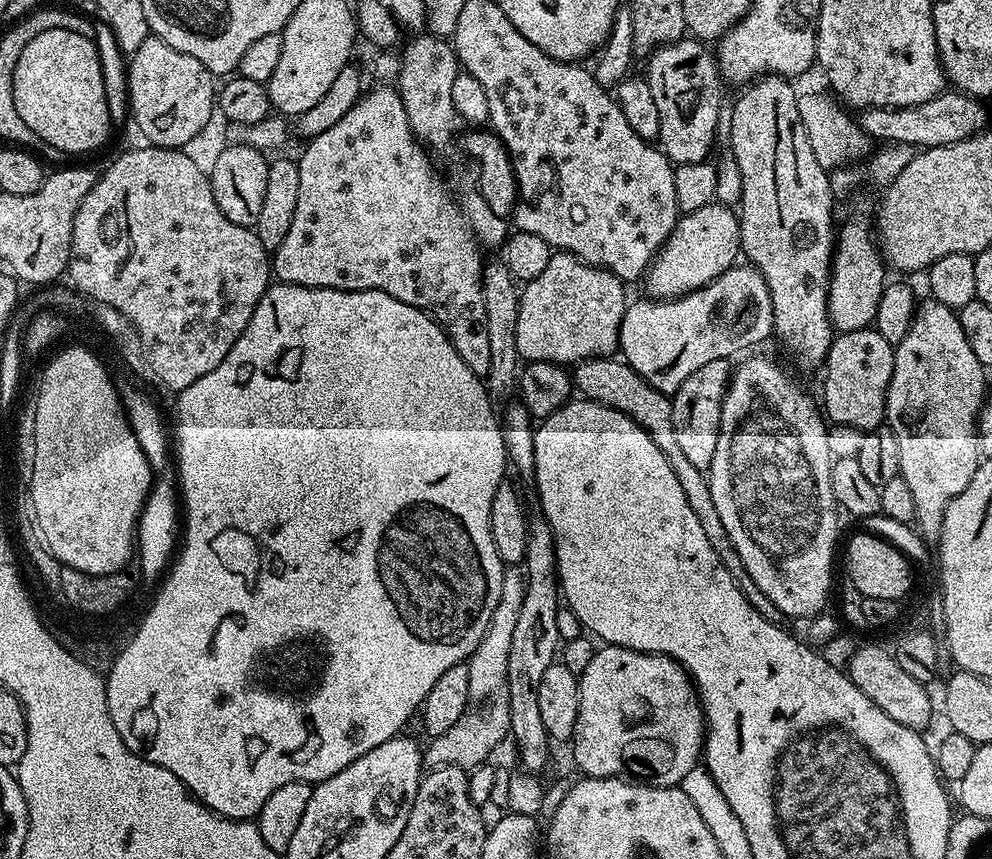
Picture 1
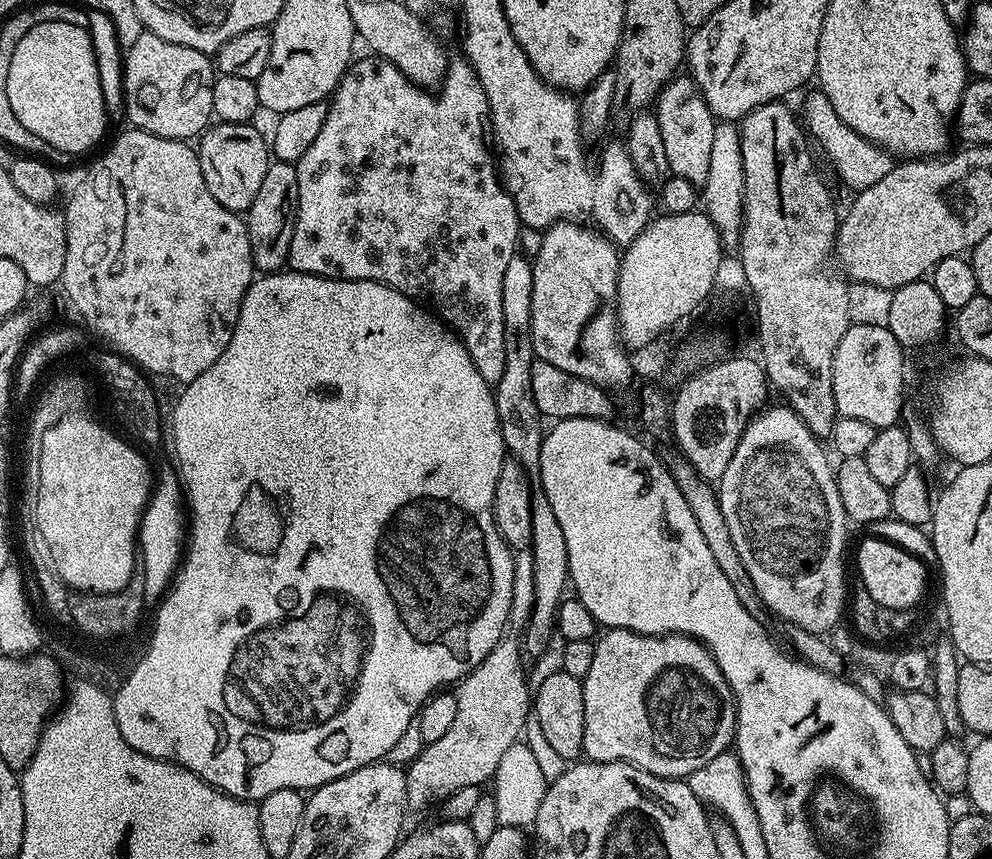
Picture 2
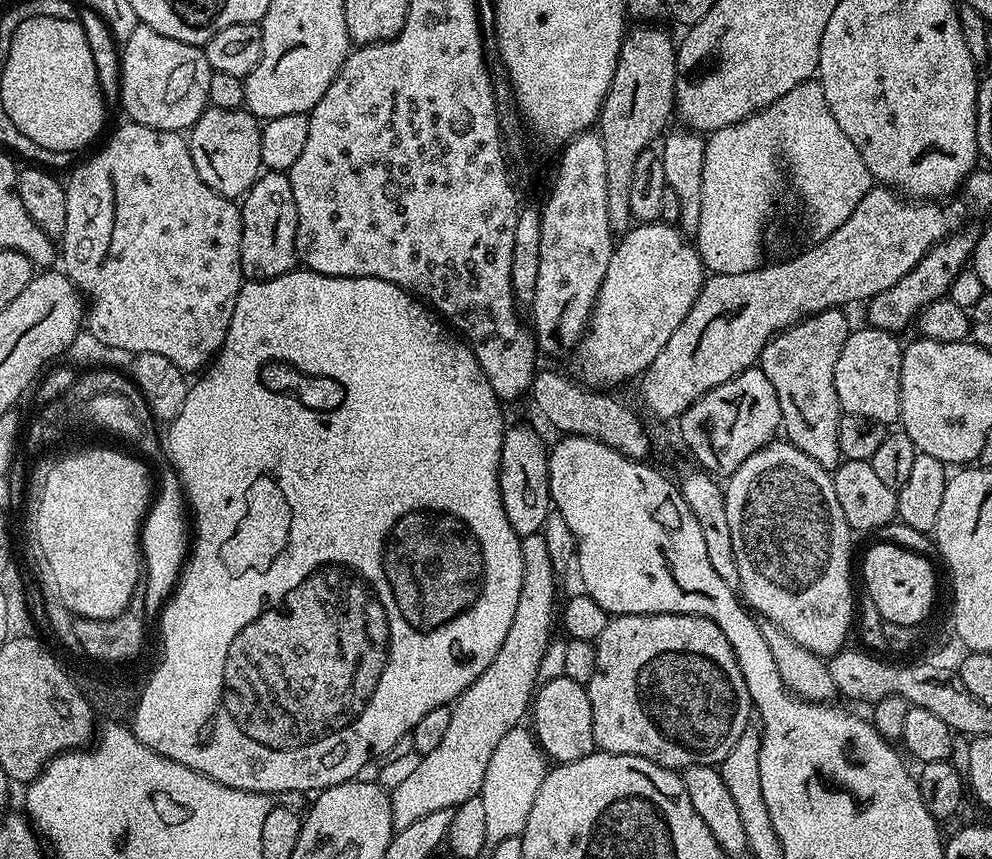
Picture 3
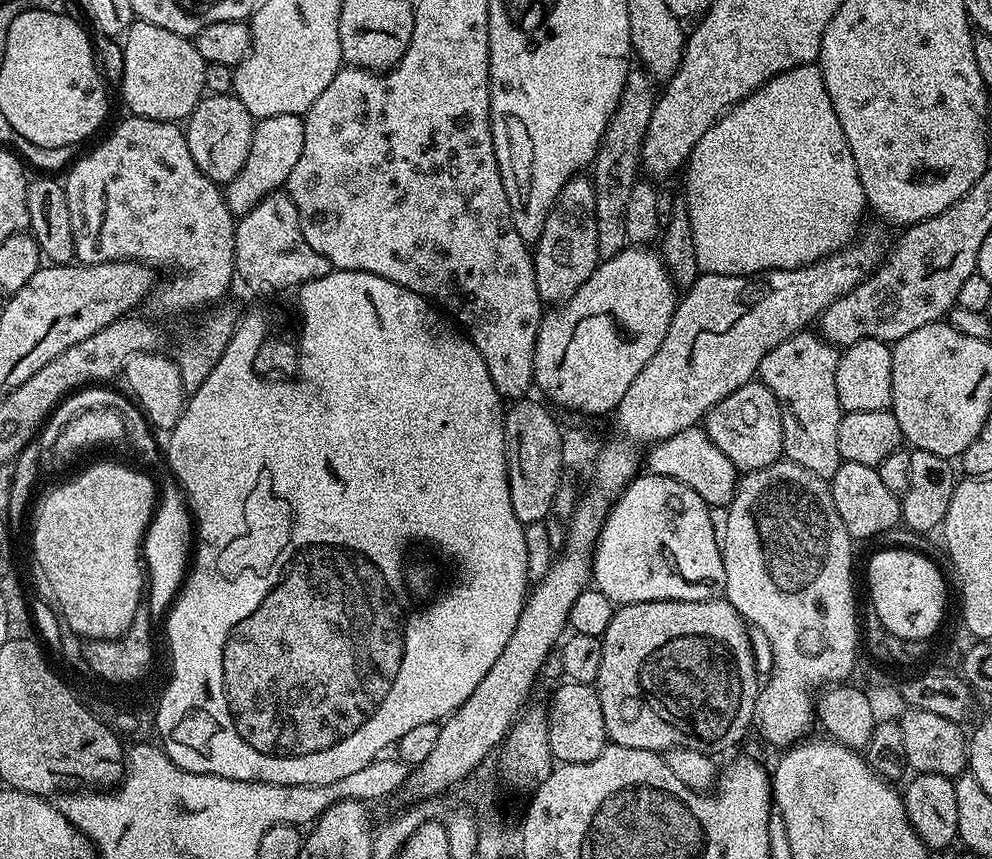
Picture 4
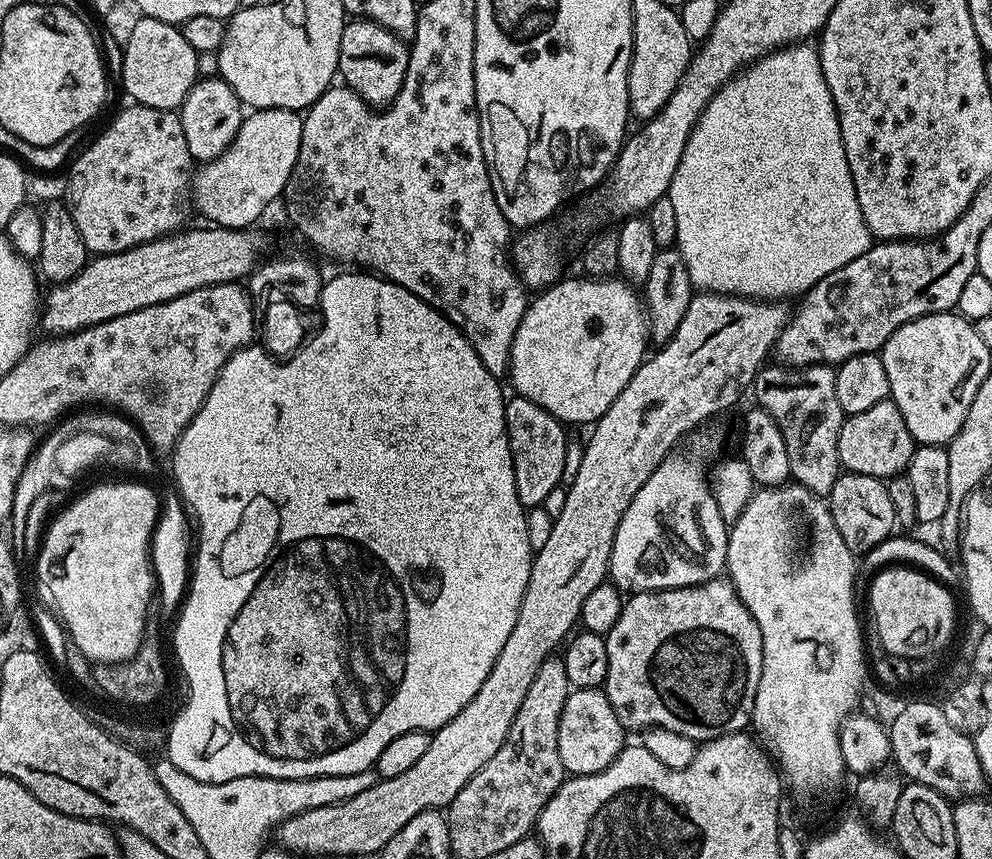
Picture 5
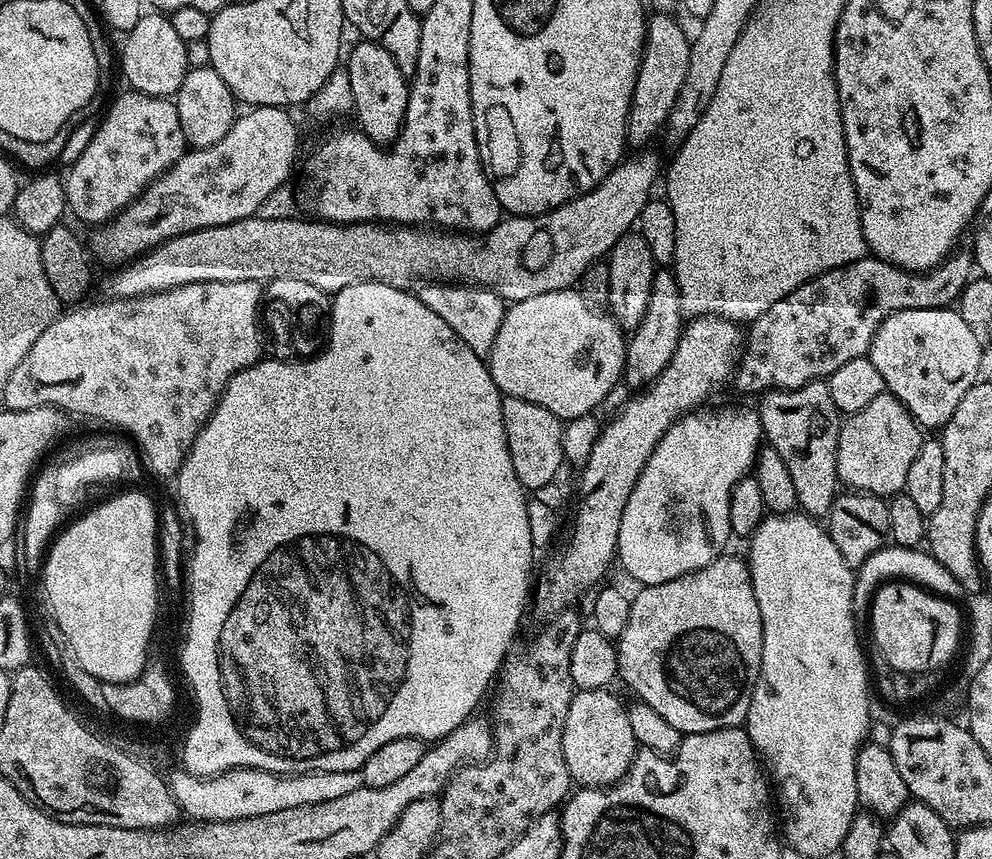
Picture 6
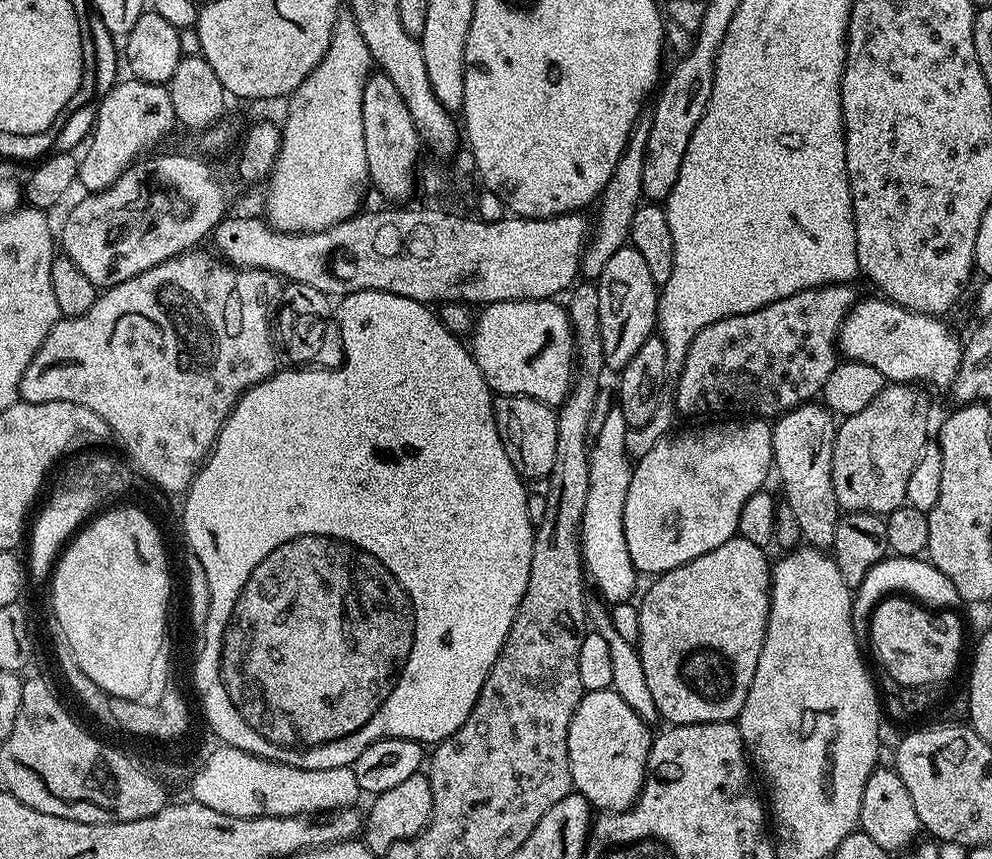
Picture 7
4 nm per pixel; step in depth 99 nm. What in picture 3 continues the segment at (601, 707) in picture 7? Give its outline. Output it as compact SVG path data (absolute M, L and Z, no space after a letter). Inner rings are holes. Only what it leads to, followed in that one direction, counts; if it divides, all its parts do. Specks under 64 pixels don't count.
M556 674L553 680L546 680L534 693L530 705L530 727L545 757L552 759L553 756L556 764L569 764L590 755L596 748L594 714L590 710L588 690L585 685L574 682L574 678L566 678L563 674Z

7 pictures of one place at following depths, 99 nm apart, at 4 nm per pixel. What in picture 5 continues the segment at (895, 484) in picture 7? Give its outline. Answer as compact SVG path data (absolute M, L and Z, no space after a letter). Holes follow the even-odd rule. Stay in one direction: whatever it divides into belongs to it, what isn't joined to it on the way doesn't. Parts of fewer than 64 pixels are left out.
M891 398L878 402L878 406L870 406L870 410L862 410L862 414L848 416L838 434L838 458L841 469L870 474L883 481L899 476L907 469L912 451L917 446L910 430L906 430L906 422L898 406Z

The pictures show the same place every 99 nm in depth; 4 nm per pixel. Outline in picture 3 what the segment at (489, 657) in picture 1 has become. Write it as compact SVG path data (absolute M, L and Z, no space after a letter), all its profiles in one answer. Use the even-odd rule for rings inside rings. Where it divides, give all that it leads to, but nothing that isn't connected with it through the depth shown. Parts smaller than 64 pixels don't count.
M535 532L521 539L522 594L518 594L518 610L514 610L514 622L510 622L510 634L506 634L502 650L494 654L494 662L490 662L490 666L486 666L486 670L482 670L475 682L451 705L450 726L442 737L442 742L438 742L438 747L430 750L430 754L421 756L414 774L409 774L399 786L391 789L392 827L395 831L411 826L413 822L418 822L418 818L426 818L426 814L434 814L434 810L456 809L468 798L479 796L482 778L486 778L486 766L490 766L490 754L494 754L498 741L505 736L506 730L517 727L523 721L520 719L529 715L530 705L541 679L540 663L548 652L552 620L554 624L554 617L558 612L556 568L552 565L552 548L546 537L544 532Z

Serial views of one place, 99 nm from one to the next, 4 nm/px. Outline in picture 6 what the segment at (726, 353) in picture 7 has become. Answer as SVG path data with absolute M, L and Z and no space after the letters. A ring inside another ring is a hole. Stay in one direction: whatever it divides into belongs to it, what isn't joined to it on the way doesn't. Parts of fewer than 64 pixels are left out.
M953 251L952 255L929 272L908 272L885 260L865 258L807 280L798 286L798 290L786 294L786 298L778 298L778 302L774 302L766 314L758 314L758 318L747 325L746 343L740 363L736 365L734 384L744 392L755 394L778 388L801 388L832 376L834 370L850 362L850 358L867 356L878 326L882 326L890 314L898 310L947 308L959 301L961 290L974 276L974 257L971 251L960 251Z

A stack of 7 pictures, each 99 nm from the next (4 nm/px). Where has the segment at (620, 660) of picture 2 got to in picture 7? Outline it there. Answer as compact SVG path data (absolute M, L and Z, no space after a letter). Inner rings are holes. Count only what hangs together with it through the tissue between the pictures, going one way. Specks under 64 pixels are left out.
M734 535L722 546L710 550L710 554L702 554L702 558L694 558L682 566L669 572L659 573L656 580L644 592L644 597L638 600L640 610L640 639L638 651L640 654L643 673L646 674L647 685L650 686L650 695L654 698L659 715L669 725L678 724L705 724L706 722L735 721L740 715L742 706L746 702L746 694L750 694L750 682L754 682L754 670L758 670L758 654L762 654L762 646L768 629L768 615L772 605L772 570L773 565L768 564L768 556L761 545L750 542L746 538Z

